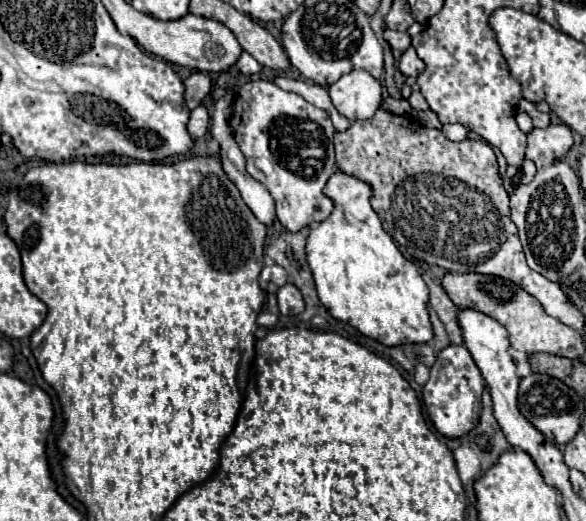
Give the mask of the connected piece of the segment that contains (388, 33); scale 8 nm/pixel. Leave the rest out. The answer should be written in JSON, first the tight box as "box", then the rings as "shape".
{"box":[384,28,410,52],"shape":[[[384,28],[384,40],[386,40],[394,50],[402,50],[402,52],[410,46],[410,36],[408,36],[408,32],[398,32],[398,30]]]}

